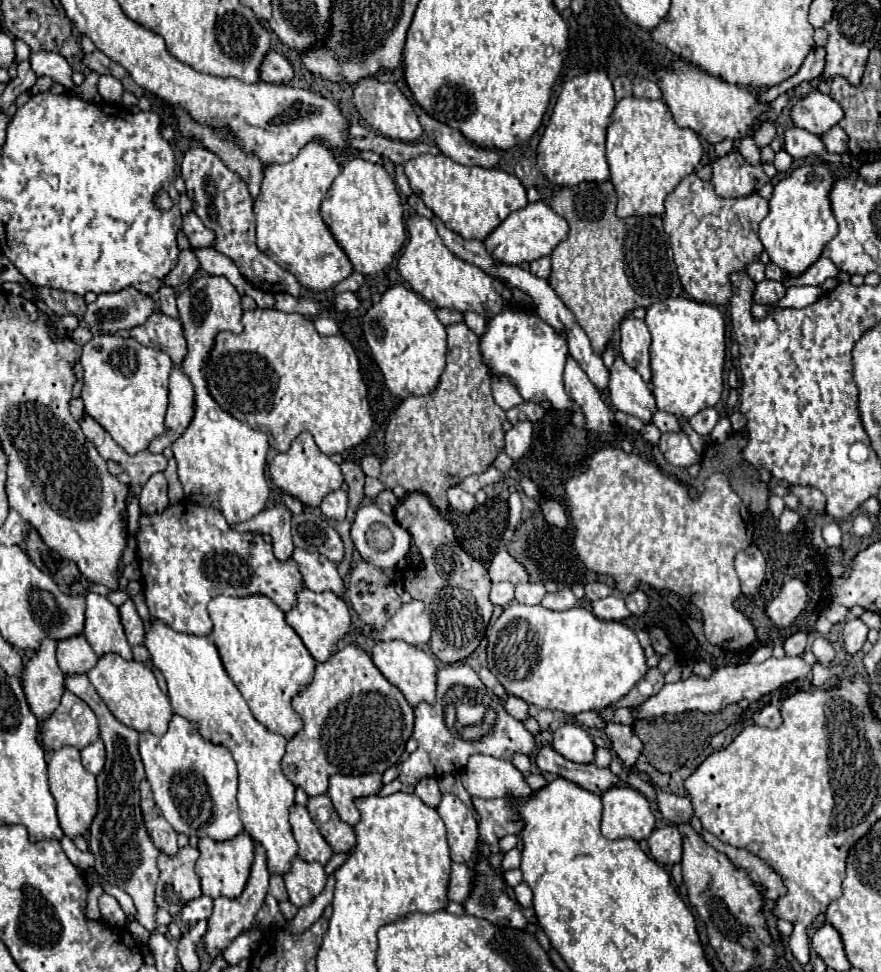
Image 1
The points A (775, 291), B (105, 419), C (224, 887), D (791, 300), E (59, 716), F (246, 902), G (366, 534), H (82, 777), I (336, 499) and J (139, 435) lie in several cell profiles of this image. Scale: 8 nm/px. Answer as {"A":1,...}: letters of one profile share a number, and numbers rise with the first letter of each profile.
{"A":1,"B":2,"C":3,"D":4,"E":5,"F":6,"G":7,"H":8,"I":9,"J":2}

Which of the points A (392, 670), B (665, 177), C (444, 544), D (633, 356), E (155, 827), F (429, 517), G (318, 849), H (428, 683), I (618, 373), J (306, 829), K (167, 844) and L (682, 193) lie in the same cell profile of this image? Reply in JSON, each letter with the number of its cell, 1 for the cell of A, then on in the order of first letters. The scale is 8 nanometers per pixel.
{"A":1,"B":2,"C":3,"D":4,"E":5,"F":3,"G":6,"H":1,"I":7,"J":6,"K":5,"L":8}

